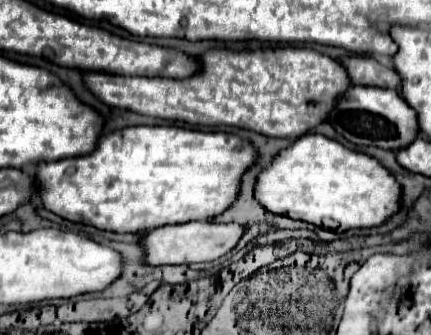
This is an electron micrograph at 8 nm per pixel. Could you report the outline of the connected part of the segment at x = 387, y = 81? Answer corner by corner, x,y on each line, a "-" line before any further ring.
342,56
338,62
346,68
352,84
394,88
394,90
400,86
398,74
392,68
378,64
370,56

